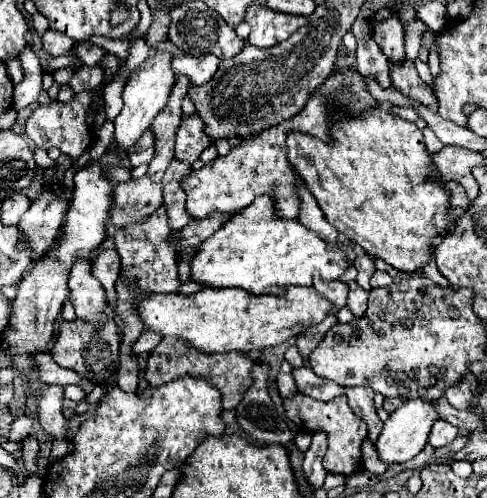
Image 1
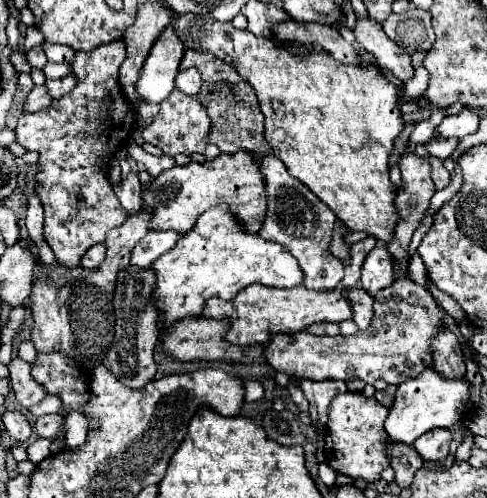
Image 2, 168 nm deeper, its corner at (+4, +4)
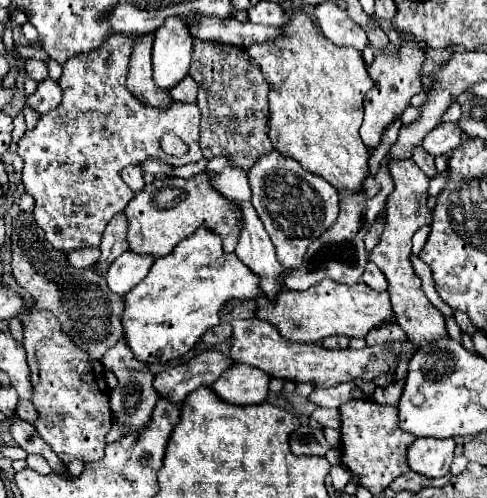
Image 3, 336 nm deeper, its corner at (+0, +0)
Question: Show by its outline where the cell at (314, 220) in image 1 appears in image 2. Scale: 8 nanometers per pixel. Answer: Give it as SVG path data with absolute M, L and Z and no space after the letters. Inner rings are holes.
M274 155L262 157L262 171L264 177L268 177L268 219L264 221L260 235L284 243L284 247L292 251L306 275L304 287L310 291L334 291L344 279L342 261L330 253L336 217L324 207L324 203L320 203L320 199L316 199L316 195L312 195L312 191L308 191L308 187L304 187L304 183L292 177L284 163Z

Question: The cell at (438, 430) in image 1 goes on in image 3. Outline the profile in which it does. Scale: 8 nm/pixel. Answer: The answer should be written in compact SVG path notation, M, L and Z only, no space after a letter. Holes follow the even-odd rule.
M414 439L408 445L410 471L426 477L444 477L454 457L454 439Z

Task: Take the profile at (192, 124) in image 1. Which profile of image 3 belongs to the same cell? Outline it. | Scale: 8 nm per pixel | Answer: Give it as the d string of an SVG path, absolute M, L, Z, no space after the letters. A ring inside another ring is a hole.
M112 35L108 37L102 47L90 53L80 53L68 59L62 67L62 75L58 85L64 91L62 103L52 109L48 115L38 119L38 125L32 131L26 131L24 137L18 141L18 155L24 161L22 169L22 185L34 197L34 219L44 229L46 239L60 251L72 251L76 247L99 247L102 231L108 221L120 213L126 203L134 197L128 185L122 181L120 171L130 165L142 165L148 159L160 159L170 165L186 165L202 159L202 151L198 145L198 123L200 123L200 109L186 103L172 103L168 111L156 111L154 107L144 107L138 99L134 99L126 87L126 73L132 49L136 39L128 35ZM164 133L178 135L186 145L188 151L184 157L170 157L160 149L160 137Z

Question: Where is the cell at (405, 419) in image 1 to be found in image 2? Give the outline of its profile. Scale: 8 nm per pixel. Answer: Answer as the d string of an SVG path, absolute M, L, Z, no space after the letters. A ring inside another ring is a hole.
M424 371L416 379L408 379L398 387L394 405L386 417L386 433L392 441L412 445L420 435L424 435L434 427L452 427L462 417L468 405L470 405L470 395L466 379L448 381L440 379L436 371Z

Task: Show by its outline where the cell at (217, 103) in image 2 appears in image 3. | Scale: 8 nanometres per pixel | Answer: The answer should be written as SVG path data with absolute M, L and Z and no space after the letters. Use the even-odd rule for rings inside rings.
M194 39L190 75L198 83L198 107L202 111L200 149L206 159L212 159L224 153L228 159L234 159L236 167L250 169L260 153L272 151L272 143L268 139L268 83L260 67L256 65L256 61L250 59L250 55L246 53L246 49L228 45L228 43Z

